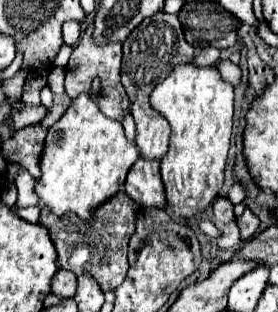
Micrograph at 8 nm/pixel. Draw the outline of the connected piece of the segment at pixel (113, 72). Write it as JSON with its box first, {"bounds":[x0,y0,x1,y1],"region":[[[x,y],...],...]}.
{"bounds":[66,25,130,121],"region":[[[92,25],[84,31],[80,37],[80,43],[74,47],[74,53],[66,65],[66,93],[70,99],[76,99],[80,93],[90,93],[92,91],[92,81],[98,77],[100,79],[100,91],[94,93],[94,103],[100,107],[100,111],[116,121],[124,121],[124,117],[130,113],[130,99],[124,91],[124,85],[120,81],[120,61],[122,61],[122,45],[106,45],[106,47],[94,47],[92,35],[90,35]]]}

